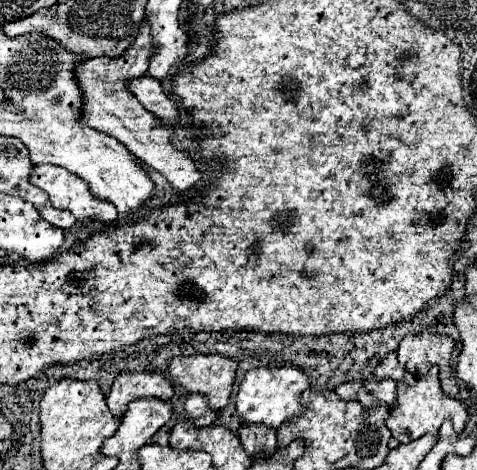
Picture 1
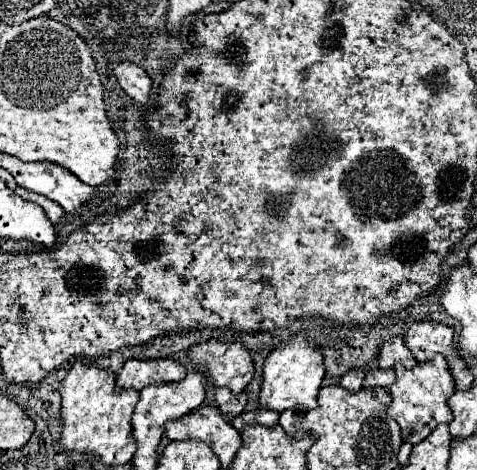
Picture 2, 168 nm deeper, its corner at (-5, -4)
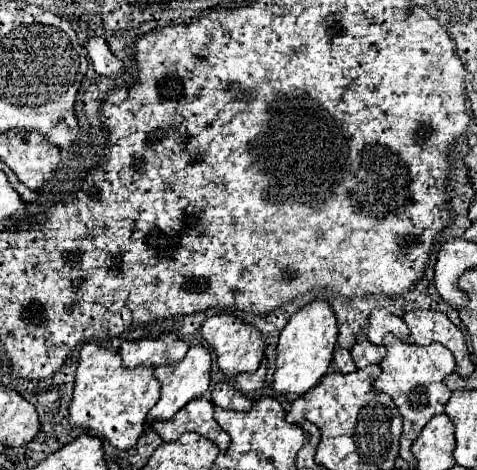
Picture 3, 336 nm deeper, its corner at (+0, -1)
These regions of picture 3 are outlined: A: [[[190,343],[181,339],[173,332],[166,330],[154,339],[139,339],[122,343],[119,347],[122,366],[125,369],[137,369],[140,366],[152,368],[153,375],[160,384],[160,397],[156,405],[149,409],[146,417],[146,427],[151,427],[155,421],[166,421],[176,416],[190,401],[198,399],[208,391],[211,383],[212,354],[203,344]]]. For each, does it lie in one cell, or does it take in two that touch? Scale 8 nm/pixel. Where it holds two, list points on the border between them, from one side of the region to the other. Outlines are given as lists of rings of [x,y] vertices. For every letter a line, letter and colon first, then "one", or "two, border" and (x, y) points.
A: two, border (192, 344), (177, 362), (166, 366), (157, 366), (153, 370)

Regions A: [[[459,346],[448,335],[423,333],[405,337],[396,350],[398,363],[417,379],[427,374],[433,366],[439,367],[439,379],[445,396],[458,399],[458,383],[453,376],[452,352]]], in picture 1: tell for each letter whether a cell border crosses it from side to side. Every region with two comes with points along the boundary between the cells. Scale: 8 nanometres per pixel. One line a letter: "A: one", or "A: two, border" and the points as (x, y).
A: one

